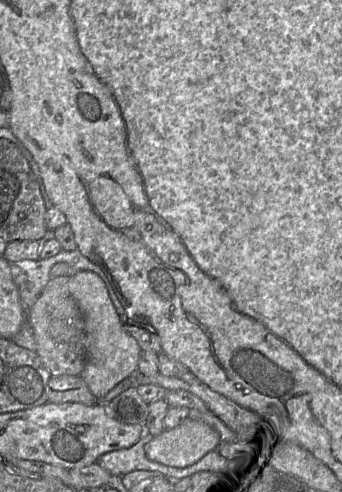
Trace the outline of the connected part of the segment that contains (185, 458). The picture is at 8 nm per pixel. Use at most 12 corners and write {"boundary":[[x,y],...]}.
{"boundary":[[187,418],[146,444],[154,462],[185,468],[214,451],[220,435]]}

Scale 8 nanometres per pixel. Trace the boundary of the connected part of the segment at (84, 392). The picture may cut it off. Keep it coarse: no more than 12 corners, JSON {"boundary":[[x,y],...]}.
{"boundary":[[51,376],[48,402],[98,403],[80,376]]}

